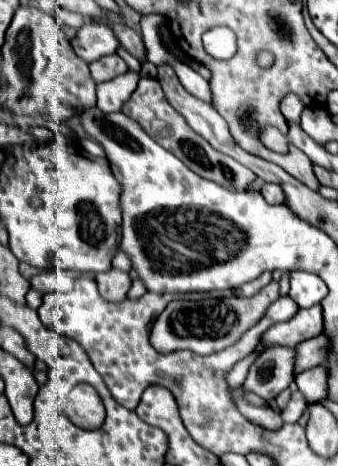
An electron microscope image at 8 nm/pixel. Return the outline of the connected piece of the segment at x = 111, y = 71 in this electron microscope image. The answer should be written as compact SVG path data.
M112 53L111 55L106 55L102 59L98 59L96 63L90 63L90 73L92 73L92 79L96 83L104 83L104 81L110 81L114 77L127 72L128 66L125 61Z

